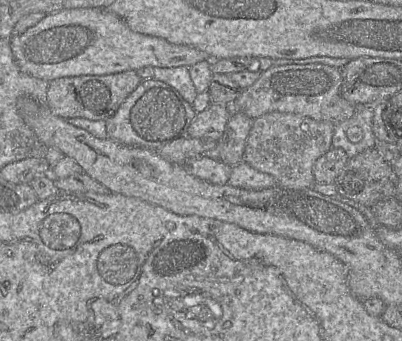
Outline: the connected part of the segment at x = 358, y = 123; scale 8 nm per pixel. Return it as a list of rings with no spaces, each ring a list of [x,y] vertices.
[[[360,106],[351,118],[335,124],[332,147],[343,149],[349,158],[376,148],[373,116],[373,106]]]

